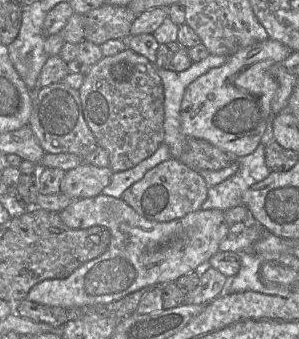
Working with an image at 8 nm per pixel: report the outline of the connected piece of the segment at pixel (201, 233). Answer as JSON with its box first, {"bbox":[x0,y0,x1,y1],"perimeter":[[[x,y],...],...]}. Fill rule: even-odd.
{"bbox":[26,193,230,307],"perimeter":[[[103,193],[90,198],[75,200],[59,212],[63,223],[72,229],[86,229],[103,226],[110,231],[111,240],[107,251],[77,268],[65,279],[48,279],[34,285],[26,299],[39,304],[59,307],[84,307],[104,305],[117,301],[126,295],[147,286],[161,286],[176,282],[178,278],[208,266],[209,259],[219,251],[220,243],[230,232],[225,222],[224,211],[219,209],[200,209],[182,218],[168,222],[149,220],[138,214],[122,198],[107,196]]]}

